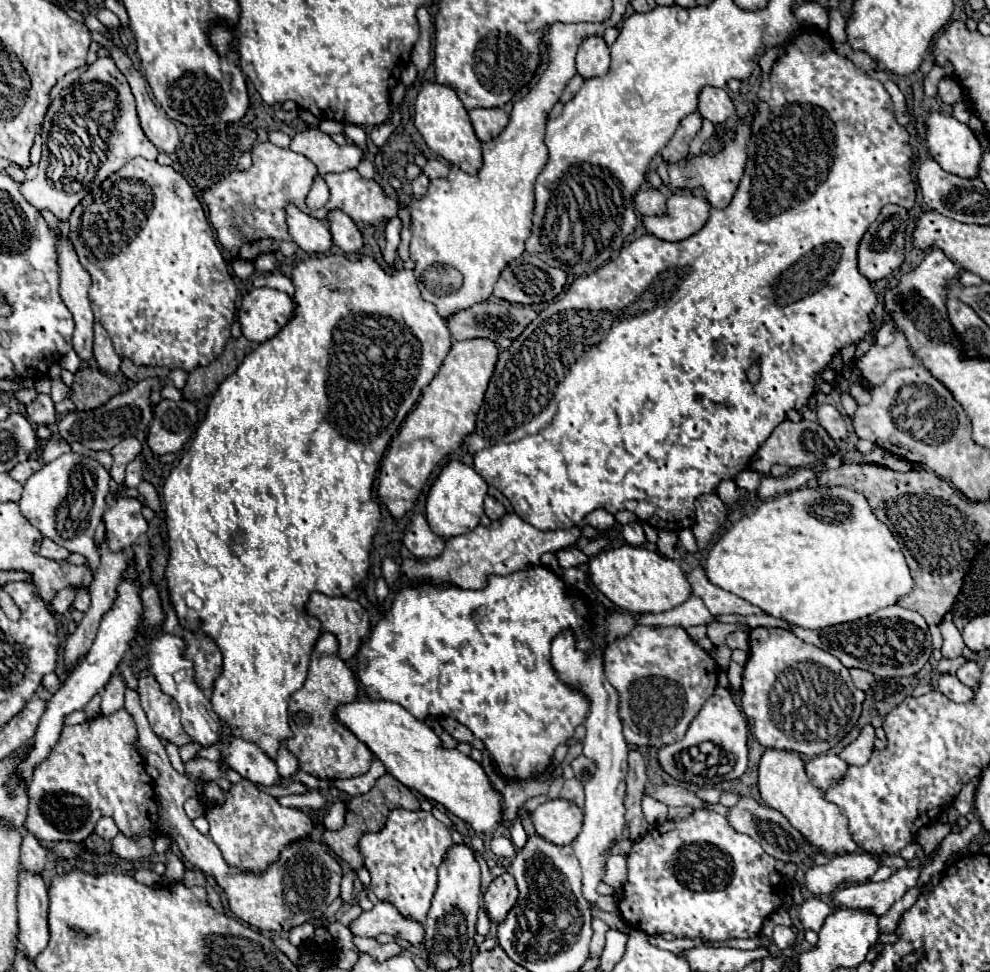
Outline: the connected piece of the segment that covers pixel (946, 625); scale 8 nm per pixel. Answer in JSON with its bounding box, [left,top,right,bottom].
[941,622,965,658]

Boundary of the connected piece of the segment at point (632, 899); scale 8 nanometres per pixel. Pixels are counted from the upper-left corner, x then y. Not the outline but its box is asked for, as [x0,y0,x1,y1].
[619,810,781,938]

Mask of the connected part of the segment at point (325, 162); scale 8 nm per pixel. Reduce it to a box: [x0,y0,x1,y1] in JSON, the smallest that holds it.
[291,128,363,174]

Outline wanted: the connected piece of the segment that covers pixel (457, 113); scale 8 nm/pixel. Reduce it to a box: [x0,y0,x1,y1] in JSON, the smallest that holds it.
[413,82,481,174]

